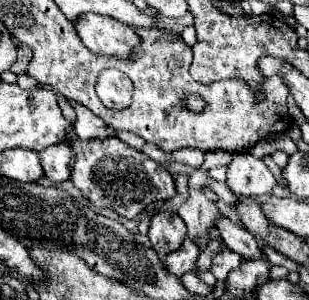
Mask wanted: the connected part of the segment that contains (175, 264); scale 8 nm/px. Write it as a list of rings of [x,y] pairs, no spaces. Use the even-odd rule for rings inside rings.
[[[186,237],[180,249],[174,253],[168,253],[162,261],[170,273],[174,273],[176,277],[182,277],[186,271],[194,269],[198,255],[200,255],[200,247],[190,237]]]

